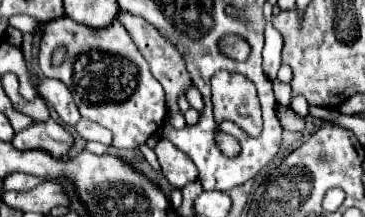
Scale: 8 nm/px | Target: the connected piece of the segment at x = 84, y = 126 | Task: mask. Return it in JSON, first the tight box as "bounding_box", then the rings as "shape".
{"bounding_box":[75,120,113,146],"shape":[[[81,120],[79,124],[75,126],[77,133],[87,141],[101,142],[105,146],[111,146],[113,142],[113,136],[107,128],[91,122],[91,120]]]}

